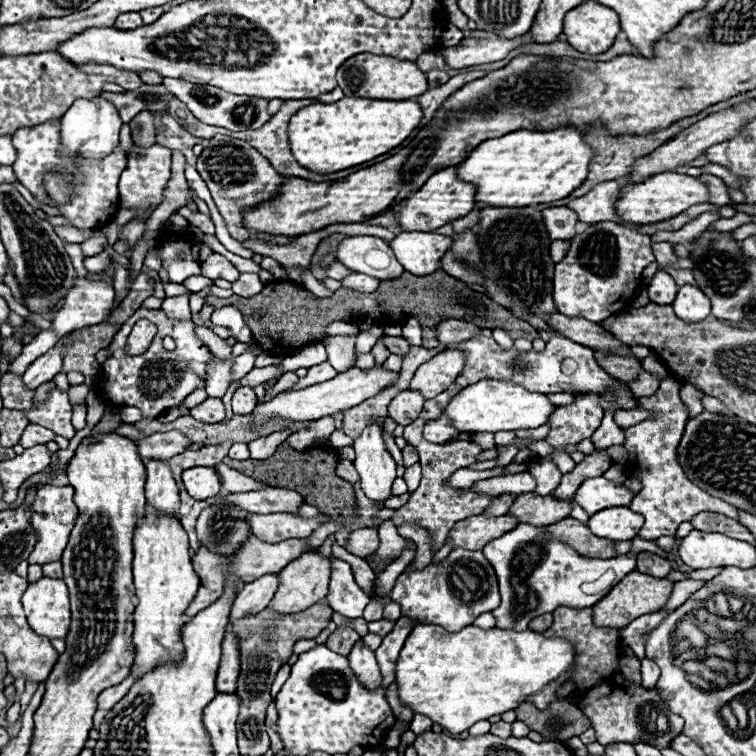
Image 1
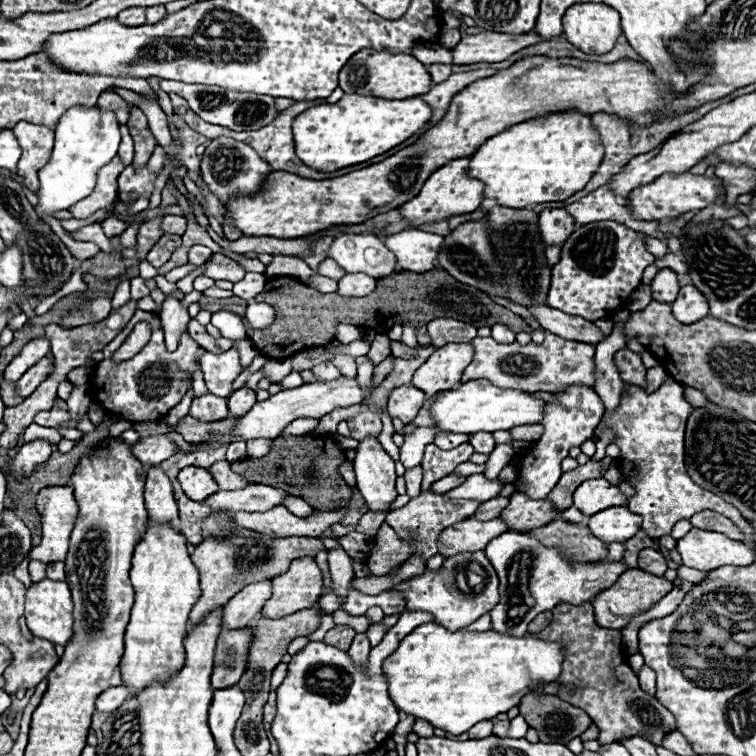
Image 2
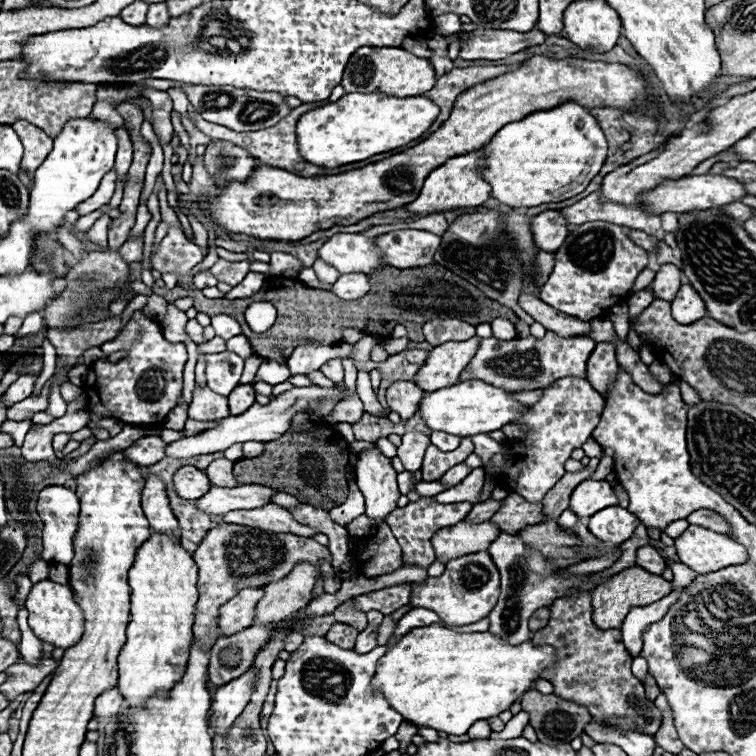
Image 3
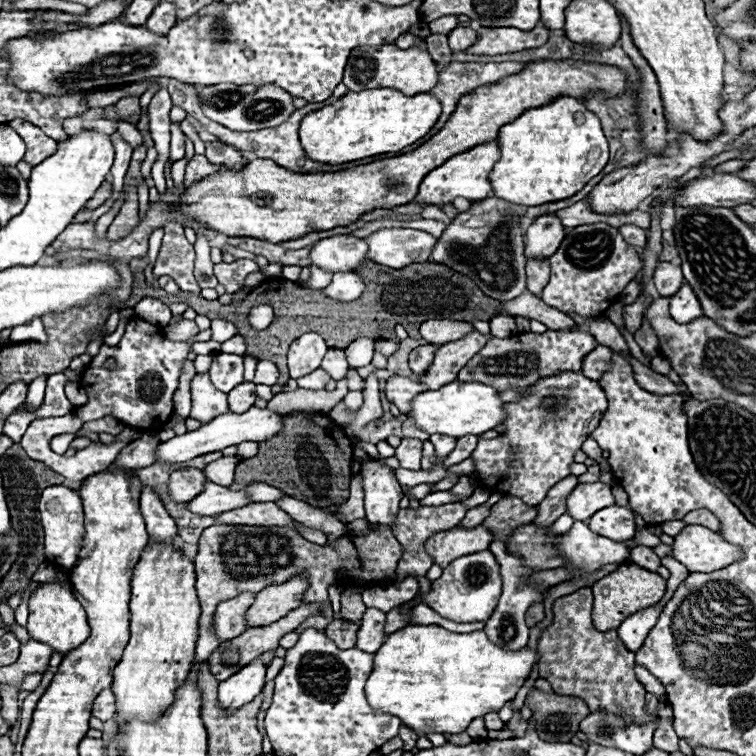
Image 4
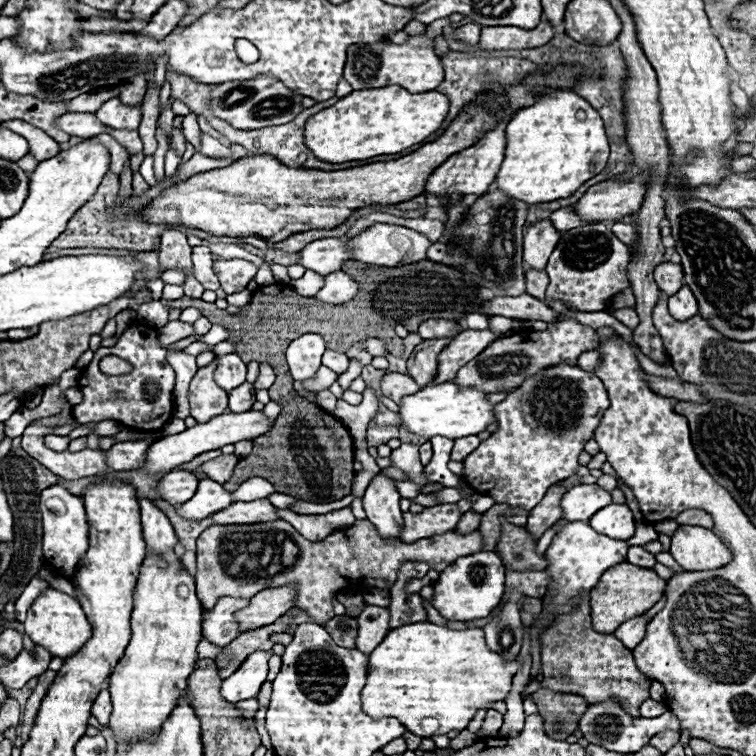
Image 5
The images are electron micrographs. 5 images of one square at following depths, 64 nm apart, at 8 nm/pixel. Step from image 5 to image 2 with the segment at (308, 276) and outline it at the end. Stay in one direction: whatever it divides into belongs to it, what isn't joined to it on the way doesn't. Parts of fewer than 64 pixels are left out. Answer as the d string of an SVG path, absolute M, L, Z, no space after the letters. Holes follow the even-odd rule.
M328 258L328 260L324 260L322 264L320 264L320 268L318 268L318 274L322 274L322 276L326 276L326 278L332 278L332 280L340 280L346 272L332 260L332 258Z

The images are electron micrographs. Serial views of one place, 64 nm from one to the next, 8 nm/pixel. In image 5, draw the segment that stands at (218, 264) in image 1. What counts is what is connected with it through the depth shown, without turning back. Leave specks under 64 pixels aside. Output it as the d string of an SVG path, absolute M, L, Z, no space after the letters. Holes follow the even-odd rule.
M218 260L214 262L214 272L220 278L222 290L226 294L234 294L246 288L246 284L256 276L258 268L246 260Z

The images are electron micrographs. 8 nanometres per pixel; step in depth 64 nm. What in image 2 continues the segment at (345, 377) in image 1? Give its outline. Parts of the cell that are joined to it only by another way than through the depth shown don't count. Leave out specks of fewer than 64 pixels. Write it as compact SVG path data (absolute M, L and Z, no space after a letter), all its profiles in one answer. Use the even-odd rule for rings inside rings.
M340 376L338 380L332 382L312 382L312 384L302 384L298 388L290 390L280 390L278 394L270 396L264 402L256 402L252 410L240 418L240 422L232 428L232 434L238 436L240 440L254 440L254 438L276 438L286 424L298 418L322 418L330 414L332 410L338 408L348 408L354 404L360 404L364 400L364 392L358 384L356 378L346 378Z

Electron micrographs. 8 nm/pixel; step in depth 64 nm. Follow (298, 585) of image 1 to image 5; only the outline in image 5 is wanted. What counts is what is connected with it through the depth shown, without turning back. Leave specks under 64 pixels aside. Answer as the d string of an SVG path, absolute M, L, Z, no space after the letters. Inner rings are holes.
M278 586L278 588L266 588L258 592L250 606L236 612L236 620L240 624L240 630L254 630L260 626L268 626L276 622L280 616L284 616L290 608L296 606L296 586Z

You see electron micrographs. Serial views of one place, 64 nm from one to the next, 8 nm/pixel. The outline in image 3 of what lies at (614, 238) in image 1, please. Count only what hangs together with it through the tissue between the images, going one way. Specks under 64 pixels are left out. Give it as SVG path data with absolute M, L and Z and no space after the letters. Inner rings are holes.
M586 222L584 226L574 226L566 242L556 252L554 270L544 284L540 298L568 316L592 320L620 304L630 294L636 276L646 266L648 252L628 238L628 230L624 226Z

